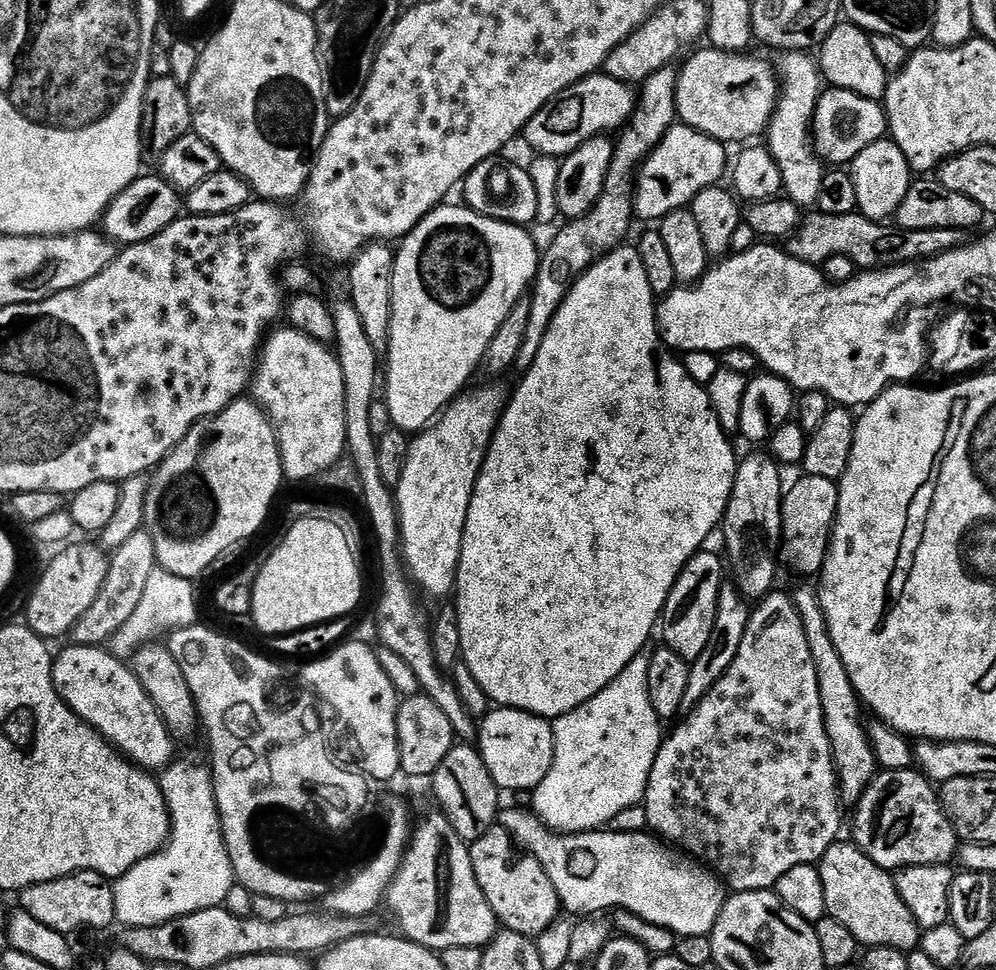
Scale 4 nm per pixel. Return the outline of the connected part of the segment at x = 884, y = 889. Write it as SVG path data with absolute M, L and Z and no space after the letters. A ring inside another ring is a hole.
M837 842L826 850L819 862L822 878L822 894L826 894L826 913L832 916L850 934L854 934L857 945L868 948L897 948L905 954L919 945L922 929L916 925L914 914L902 902L896 889L893 873L880 868L868 857L867 852L855 843Z

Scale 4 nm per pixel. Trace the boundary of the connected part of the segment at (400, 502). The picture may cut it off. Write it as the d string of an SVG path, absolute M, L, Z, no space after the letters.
M471 388L461 391L444 408L435 423L424 428L409 443L400 481L394 487L396 510L400 518L402 560L411 579L419 587L421 584L428 592L451 593L453 591L470 498L480 467L484 465L484 456L492 444L492 434L496 431L502 415L502 399L500 400L499 394L494 389Z

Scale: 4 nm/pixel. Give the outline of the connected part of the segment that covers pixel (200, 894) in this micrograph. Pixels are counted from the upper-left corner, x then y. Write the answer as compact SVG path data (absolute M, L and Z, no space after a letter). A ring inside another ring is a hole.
M169 763L158 776L170 817L168 843L150 858L138 862L138 866L131 868L125 876L119 877L112 890L116 920L128 928L158 926L203 908L219 908L227 901L234 883L232 863L220 829L220 812L216 809L216 791L212 789L211 771L205 765L203 768L200 764L176 763Z

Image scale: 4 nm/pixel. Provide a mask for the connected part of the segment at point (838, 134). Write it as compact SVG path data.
M831 86L825 87L817 97L810 117L810 140L821 161L832 166L851 165L866 146L888 135L888 115L881 101L862 98L845 88Z

